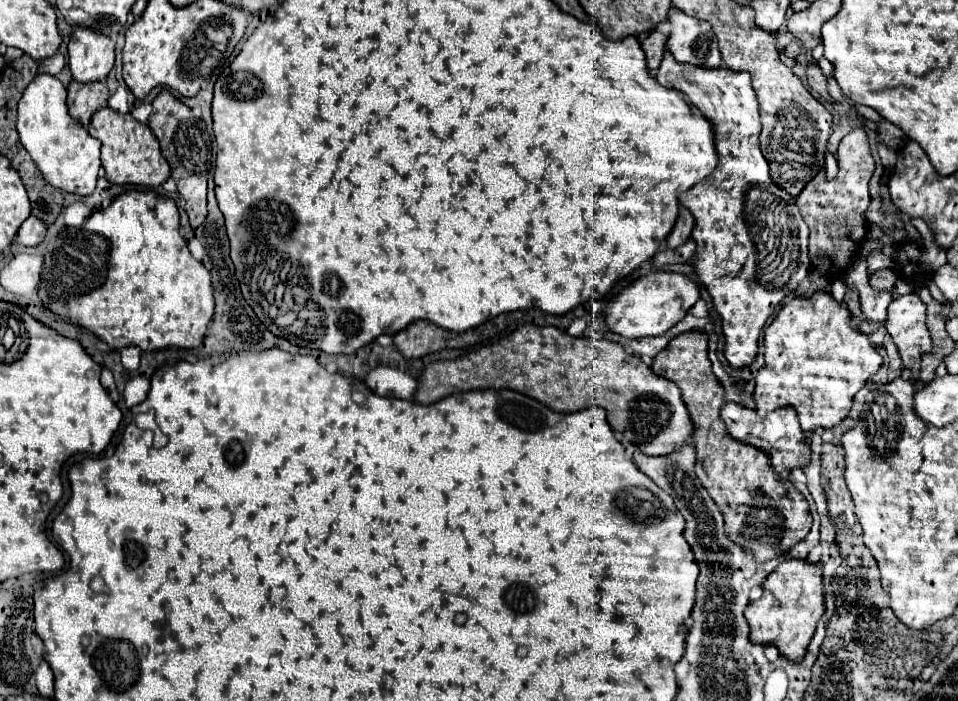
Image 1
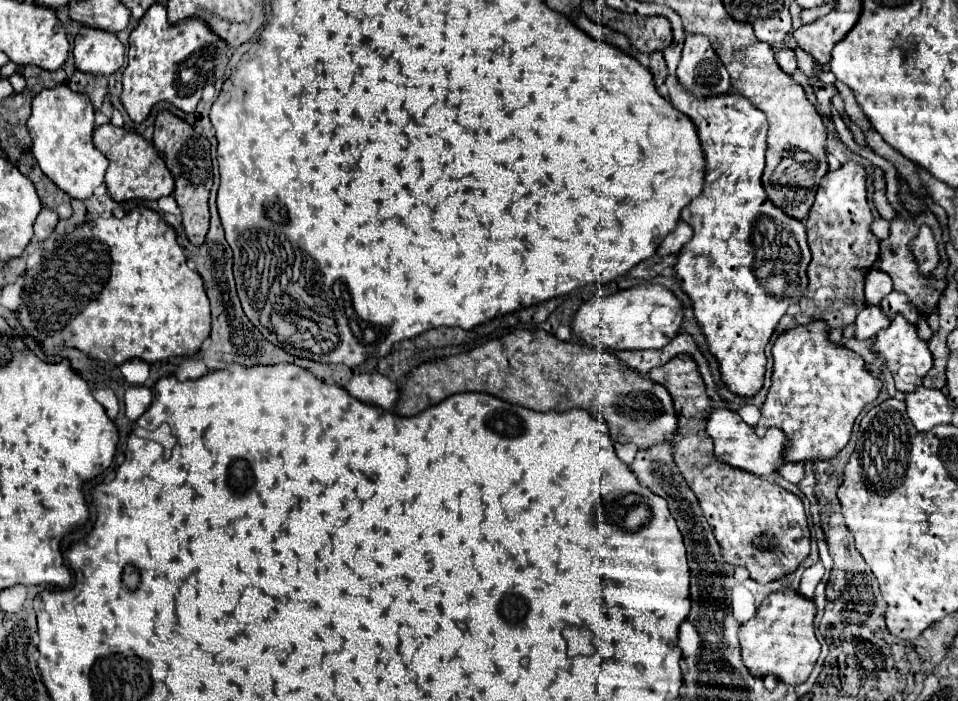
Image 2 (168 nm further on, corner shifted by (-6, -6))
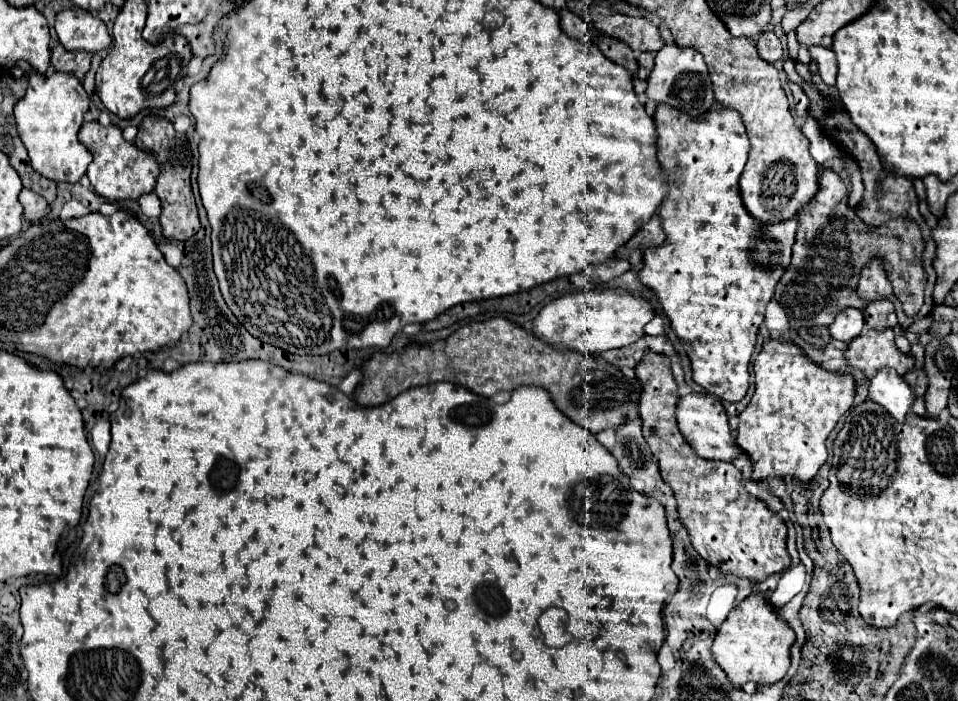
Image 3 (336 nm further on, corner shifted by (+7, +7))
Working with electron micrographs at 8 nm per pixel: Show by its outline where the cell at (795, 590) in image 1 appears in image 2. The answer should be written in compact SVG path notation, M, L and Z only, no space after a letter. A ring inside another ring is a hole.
M790 588L770 594L754 618L744 622L738 632L742 660L752 676L764 678L774 674L784 684L802 684L810 676L820 654L820 642L816 640L812 626L814 614L814 602L806 600Z

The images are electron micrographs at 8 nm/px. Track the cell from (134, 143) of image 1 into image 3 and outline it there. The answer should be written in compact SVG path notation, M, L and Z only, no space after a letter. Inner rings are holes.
M89 121L81 125L79 139L87 145L87 149L93 153L93 161L87 169L87 177L91 179L93 189L109 199L109 201L121 201L121 199L139 199L143 193L151 193L157 177L159 167L155 157L147 151L139 151L133 143L125 141L121 135L121 129L115 125L103 127L99 121Z

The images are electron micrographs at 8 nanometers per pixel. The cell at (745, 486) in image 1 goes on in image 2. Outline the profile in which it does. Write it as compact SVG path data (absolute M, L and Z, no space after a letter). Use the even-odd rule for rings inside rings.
M676 356L668 364L652 368L650 380L662 384L672 396L678 412L672 456L684 480L692 486L724 560L734 566L744 566L758 584L768 584L792 574L810 552L810 530L802 500L776 482L764 482L756 474L730 468L714 456L712 438L704 432L706 418L712 412L712 400L706 396L702 376L690 356Z

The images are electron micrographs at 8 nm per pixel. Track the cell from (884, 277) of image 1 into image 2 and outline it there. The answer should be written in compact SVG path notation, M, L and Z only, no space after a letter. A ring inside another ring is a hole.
M890 292L882 302L880 302L880 308L884 310L884 314L892 320L892 316L900 314L904 316L912 326L918 326L918 312L916 308L912 306L912 302L908 300L908 296L904 296L902 292Z

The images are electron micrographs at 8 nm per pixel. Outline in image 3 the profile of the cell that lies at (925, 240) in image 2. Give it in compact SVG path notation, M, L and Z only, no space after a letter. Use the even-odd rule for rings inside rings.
M823 169L819 191L797 213L799 227L793 259L785 273L787 279L781 279L775 287L775 301L785 309L793 329L829 325L843 307L863 309L863 299L857 295L857 283L861 267L873 255L885 259L887 275L903 311L913 317L923 307L927 273L921 263L925 239L919 225L909 217L897 217L887 227L887 235L869 235L871 227L855 215L847 199L849 191L843 179L833 169Z

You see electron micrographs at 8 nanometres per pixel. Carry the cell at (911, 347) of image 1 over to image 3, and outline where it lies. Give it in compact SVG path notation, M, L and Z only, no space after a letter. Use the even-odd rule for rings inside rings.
M865 329L863 335L849 343L845 357L849 365L863 369L865 381L883 367L893 367L899 375L905 375L915 367L915 357L897 349L893 329Z

